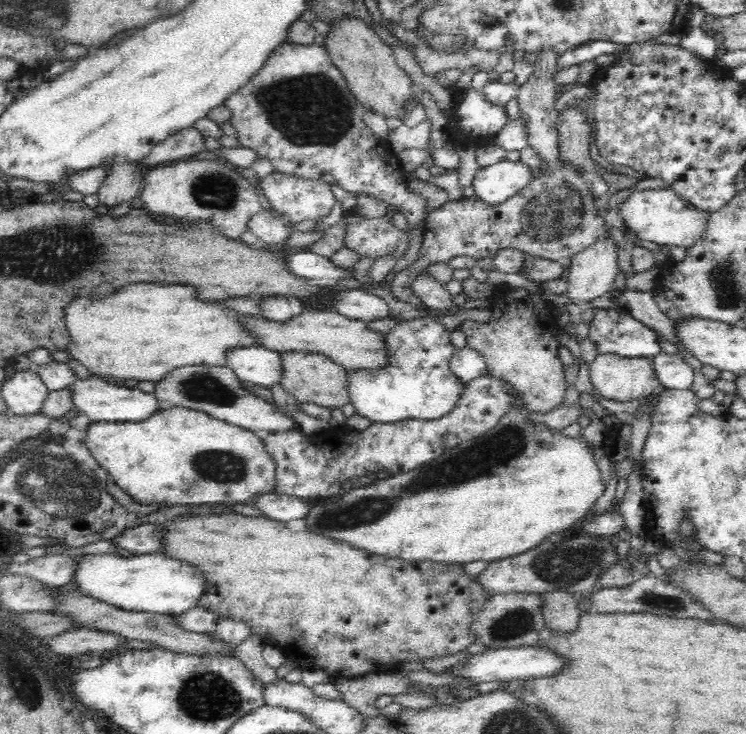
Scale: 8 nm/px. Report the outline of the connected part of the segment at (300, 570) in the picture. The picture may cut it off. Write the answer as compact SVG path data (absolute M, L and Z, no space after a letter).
M234 511L210 513L197 517L174 516L161 526L161 537L159 538L160 553L168 555L170 558L183 560L186 564L191 564L204 573L208 590L202 598L198 598L198 604L204 610L217 614L217 616L229 618L234 622L241 622L249 628L252 635L259 636L274 648L280 648L281 653L287 659L299 661L302 668L320 668L328 675L334 674L342 678L354 679L368 673L384 673L386 668L400 664L400 662L403 664L410 660L417 661L418 659L455 654L462 651L471 642L476 642L476 637L470 633L470 624L474 620L474 615L484 608L490 596L484 586L481 586L477 577L471 578L462 572L461 563L430 562L430 560L412 563L405 562L406 560L386 560L376 554L368 556L362 550L352 550L350 546L350 544L336 544L336 539L332 539L328 535L312 534L308 530L294 531L286 527L284 522L276 522L262 516L247 517Z

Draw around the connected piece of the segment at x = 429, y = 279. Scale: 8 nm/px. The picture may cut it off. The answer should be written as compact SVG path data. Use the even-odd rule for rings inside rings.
M428 266L416 275L409 286L418 301L426 307L438 311L449 310L451 314L461 311L461 307L453 305L452 296L444 289L445 284L438 282L433 275L429 275Z

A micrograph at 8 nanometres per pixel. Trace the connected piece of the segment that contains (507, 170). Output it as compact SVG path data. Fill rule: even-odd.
M502 160L486 168L479 168L471 180L474 197L494 206L506 202L530 182L526 164Z

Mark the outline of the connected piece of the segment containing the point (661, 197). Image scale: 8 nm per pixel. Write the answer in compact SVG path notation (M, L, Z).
M662 188L660 192L634 191L630 200L622 206L622 218L638 238L656 242L661 246L680 246L688 249L705 229L710 211L694 208L673 190Z

